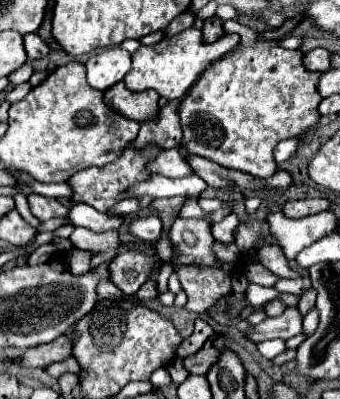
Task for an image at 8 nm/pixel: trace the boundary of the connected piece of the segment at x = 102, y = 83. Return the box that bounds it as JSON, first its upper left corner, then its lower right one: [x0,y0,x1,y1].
[85,47,131,91]

